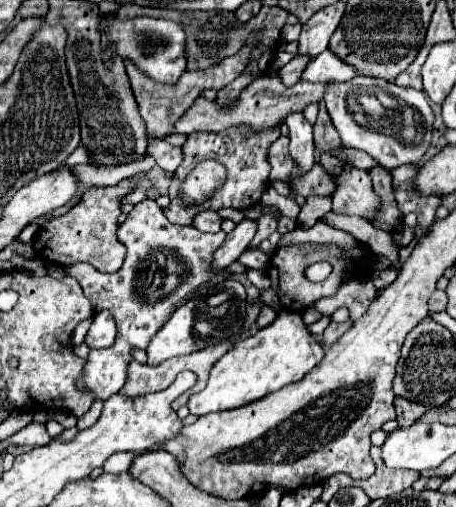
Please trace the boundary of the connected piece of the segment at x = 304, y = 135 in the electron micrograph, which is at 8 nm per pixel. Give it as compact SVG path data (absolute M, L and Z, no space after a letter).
M302 112L288 114L286 124L290 128L290 156L296 160L296 174L306 172L314 164L313 126Z

